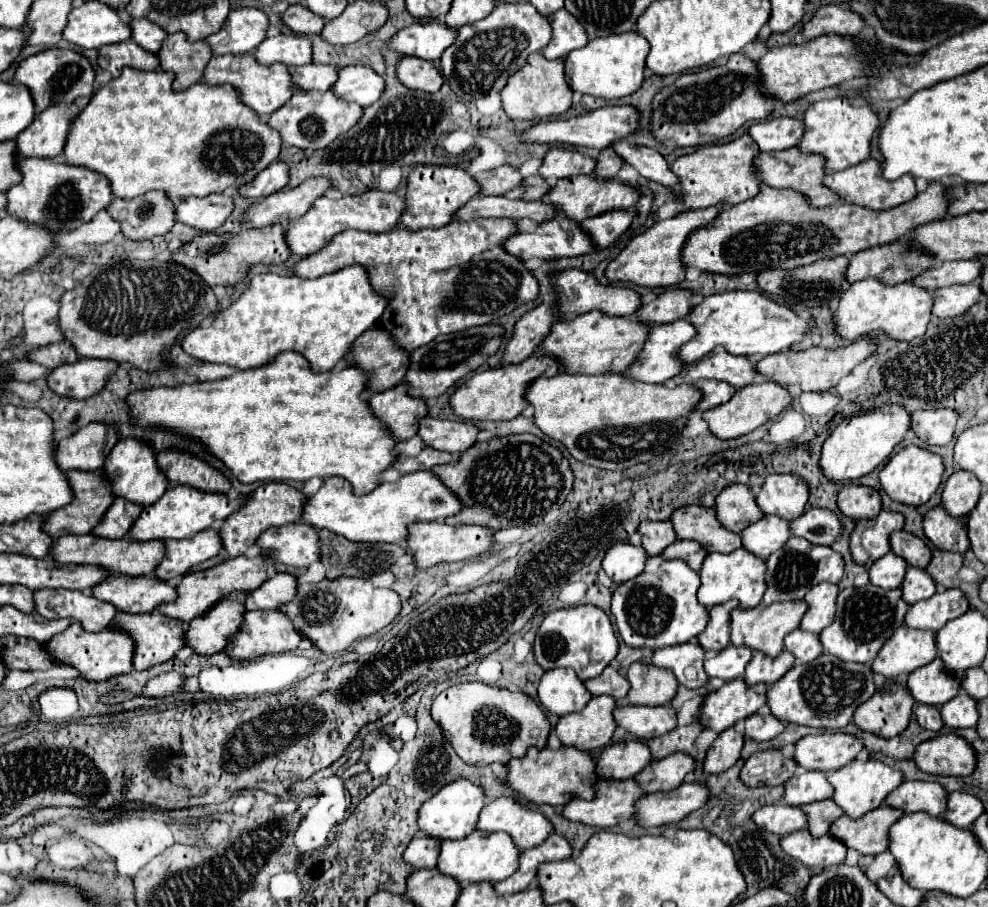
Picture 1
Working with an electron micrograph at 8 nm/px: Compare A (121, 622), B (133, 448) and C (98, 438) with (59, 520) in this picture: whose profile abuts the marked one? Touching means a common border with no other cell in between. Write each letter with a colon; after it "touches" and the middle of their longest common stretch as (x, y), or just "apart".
A: apart
B: touches (109, 484)
C: touches (82, 472)

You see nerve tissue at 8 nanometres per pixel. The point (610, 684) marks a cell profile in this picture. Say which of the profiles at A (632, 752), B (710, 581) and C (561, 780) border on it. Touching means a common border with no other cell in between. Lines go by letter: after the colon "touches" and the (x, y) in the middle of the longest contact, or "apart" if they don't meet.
A: apart
B: apart
C: apart

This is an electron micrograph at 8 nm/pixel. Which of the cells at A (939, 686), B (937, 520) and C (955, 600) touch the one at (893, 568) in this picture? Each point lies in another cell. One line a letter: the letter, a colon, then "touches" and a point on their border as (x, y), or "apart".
A: apart
B: apart
C: apart

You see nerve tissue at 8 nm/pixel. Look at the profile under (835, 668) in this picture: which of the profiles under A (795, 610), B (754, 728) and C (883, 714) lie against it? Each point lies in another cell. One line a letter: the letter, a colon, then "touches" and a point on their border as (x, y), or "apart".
A: apart
B: touches (778, 718)
C: touches (862, 704)

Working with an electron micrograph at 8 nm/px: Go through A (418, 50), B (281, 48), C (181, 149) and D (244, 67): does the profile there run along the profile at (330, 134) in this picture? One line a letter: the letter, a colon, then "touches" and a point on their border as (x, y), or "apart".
A: apart
B: apart
C: touches (275, 129)
D: touches (281, 106)

